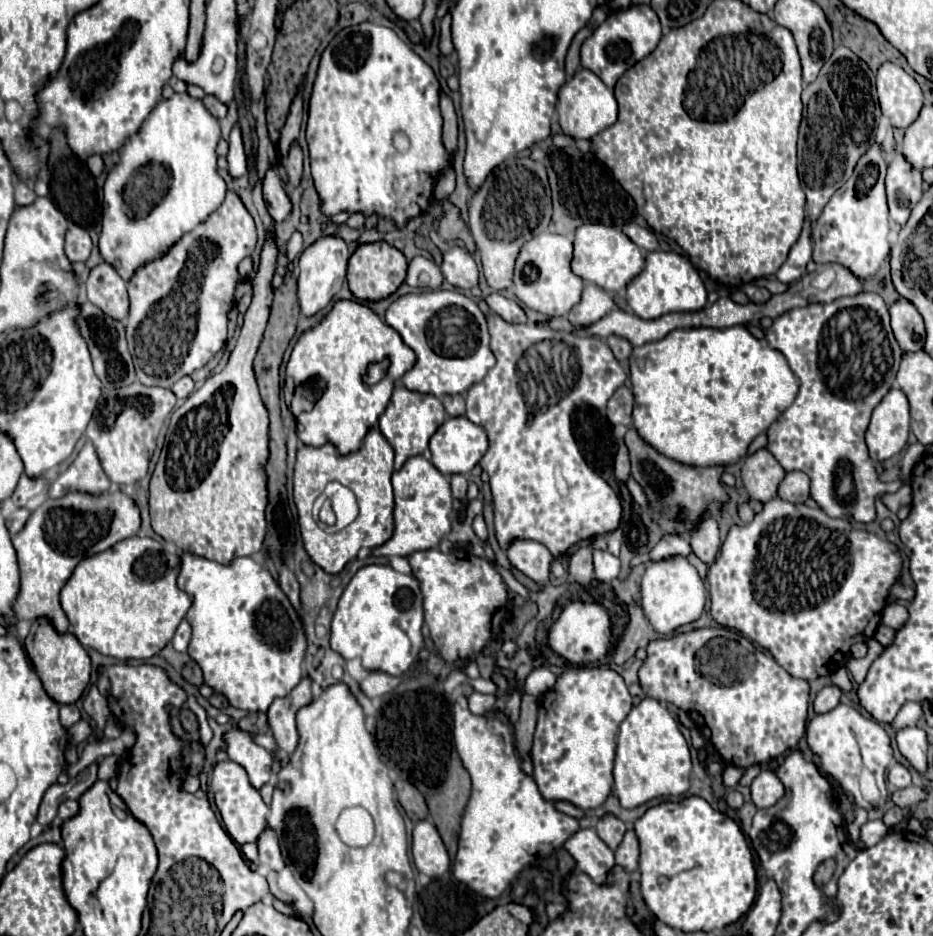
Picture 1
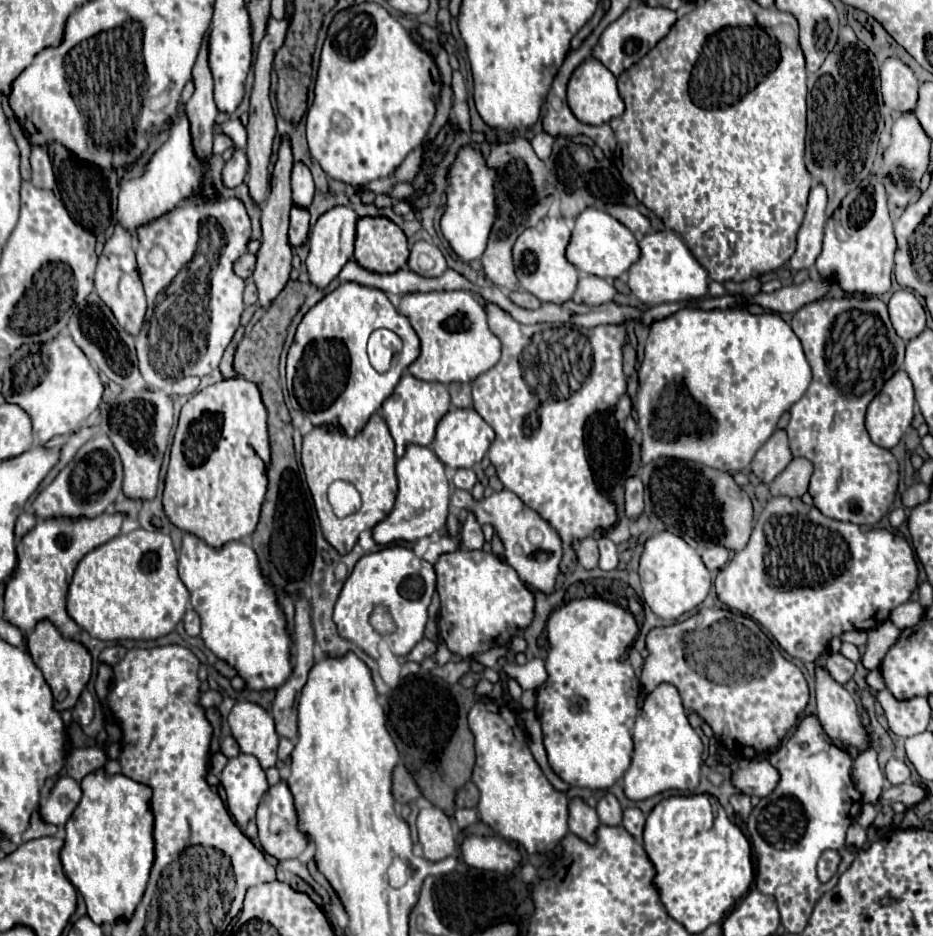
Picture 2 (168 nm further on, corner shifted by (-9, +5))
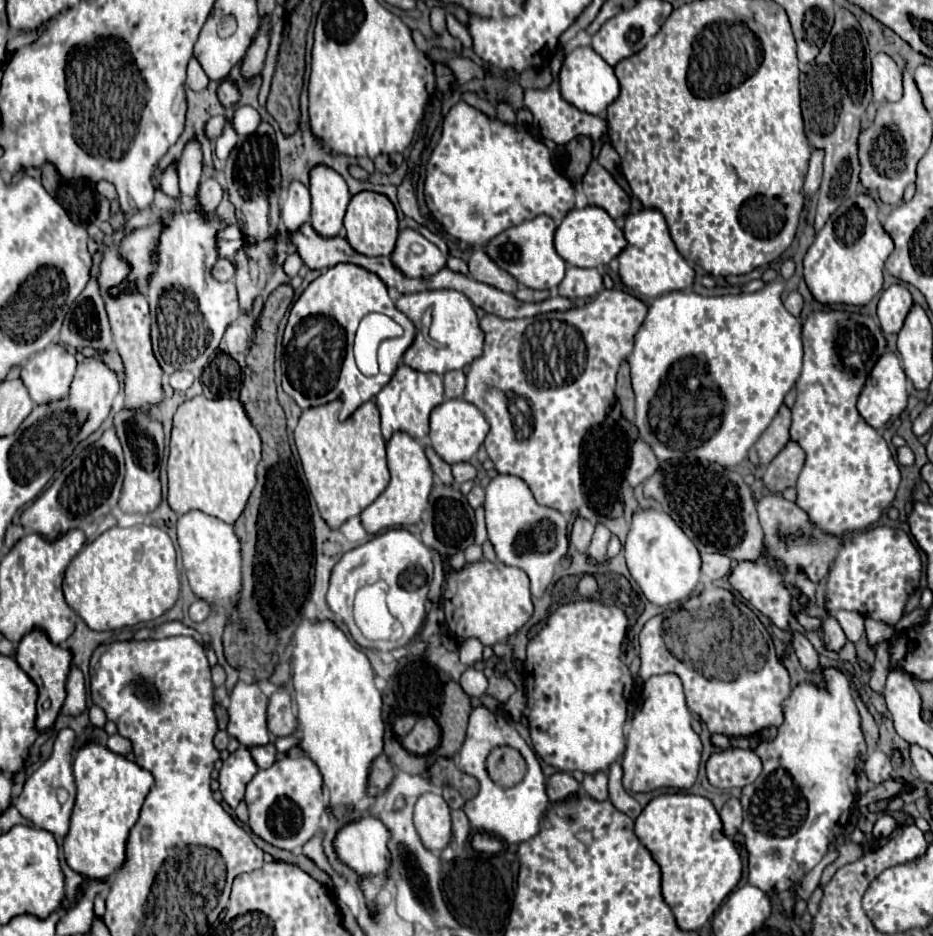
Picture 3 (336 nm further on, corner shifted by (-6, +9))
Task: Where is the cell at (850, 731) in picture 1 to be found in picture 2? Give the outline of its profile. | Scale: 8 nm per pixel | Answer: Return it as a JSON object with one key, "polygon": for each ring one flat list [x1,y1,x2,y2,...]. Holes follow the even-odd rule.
{"polygon":[[824,667,814,669,816,679,816,701,818,701,818,719,824,731,834,739,840,741,842,747,854,747,862,751,868,747,866,731,862,727,862,719,858,715,856,703,852,695,836,683]]}

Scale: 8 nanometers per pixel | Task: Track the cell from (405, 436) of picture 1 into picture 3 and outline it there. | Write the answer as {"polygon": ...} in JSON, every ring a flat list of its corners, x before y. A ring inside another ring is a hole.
{"polygon":[[399,365,393,379,377,393,375,405,381,413,381,433,389,441,395,431,405,431,413,439,423,439,429,433,429,415,443,403,443,379,437,373,419,373,407,365]]}

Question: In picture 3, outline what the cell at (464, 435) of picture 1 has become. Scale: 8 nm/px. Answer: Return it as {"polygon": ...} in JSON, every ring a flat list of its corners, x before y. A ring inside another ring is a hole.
{"polygon":[[447,399,443,401,443,405,437,405,431,413,431,433,429,433,431,447,449,465,469,461,483,445,487,431,489,423,485,421,483,413,465,399]]}

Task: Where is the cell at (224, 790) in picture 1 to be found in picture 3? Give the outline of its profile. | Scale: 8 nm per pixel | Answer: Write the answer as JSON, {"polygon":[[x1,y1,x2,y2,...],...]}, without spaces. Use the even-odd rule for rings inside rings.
{"polygon":[[243,745,235,753,231,753,227,761,223,761,223,767,219,771,219,785,223,799,229,803,231,809,235,809,245,799,245,787,257,771,259,769,253,761,251,751]]}

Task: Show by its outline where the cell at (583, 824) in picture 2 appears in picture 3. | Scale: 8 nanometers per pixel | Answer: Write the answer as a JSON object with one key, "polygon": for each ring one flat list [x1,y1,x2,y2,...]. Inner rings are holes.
{"polygon":[[555,773,547,781,547,793,549,793,549,799,553,803,559,803,559,801,565,801,565,799,569,799,573,795,579,795,581,785,569,773]]}

